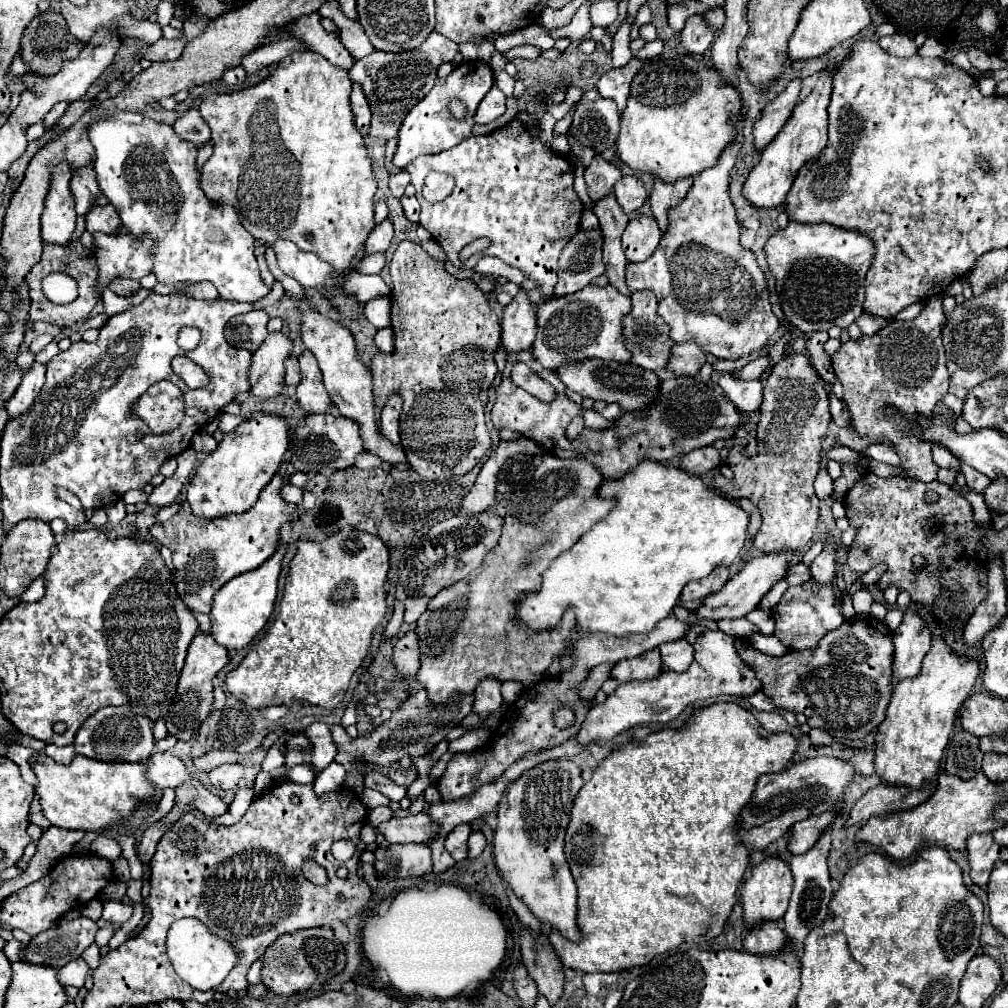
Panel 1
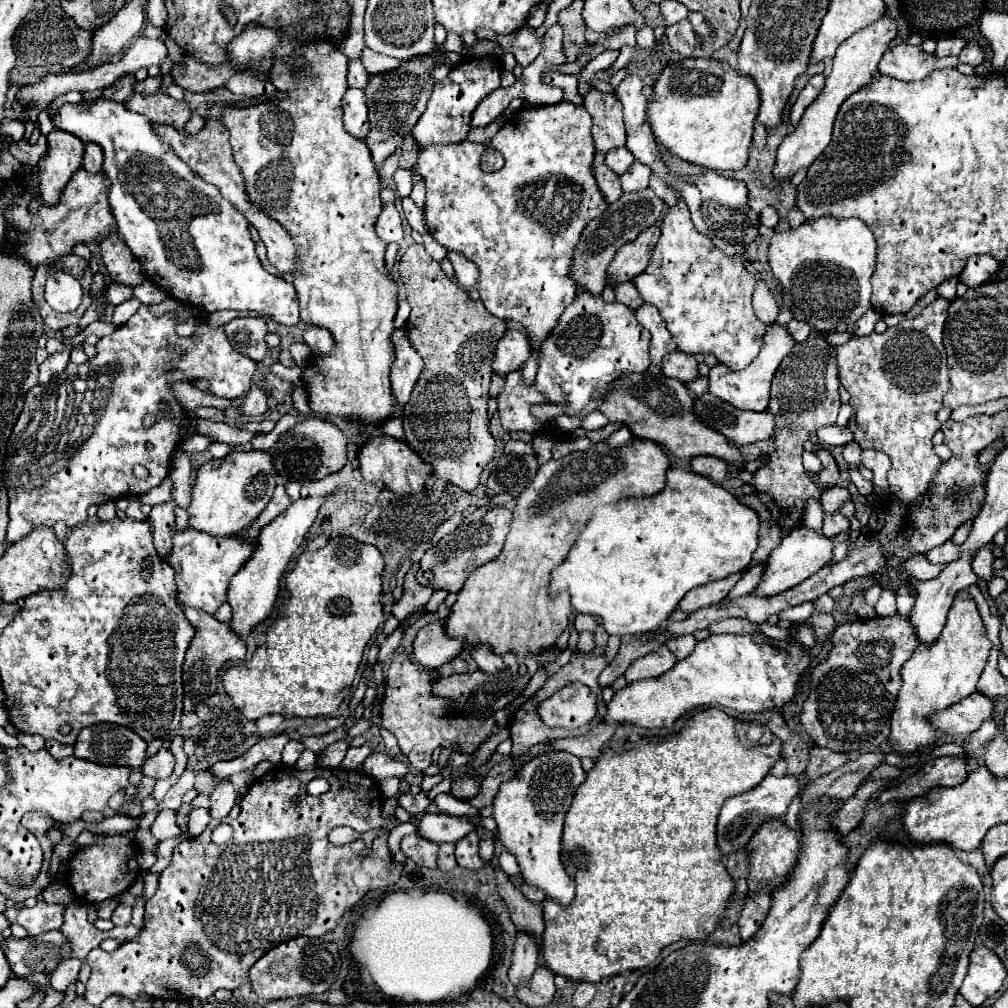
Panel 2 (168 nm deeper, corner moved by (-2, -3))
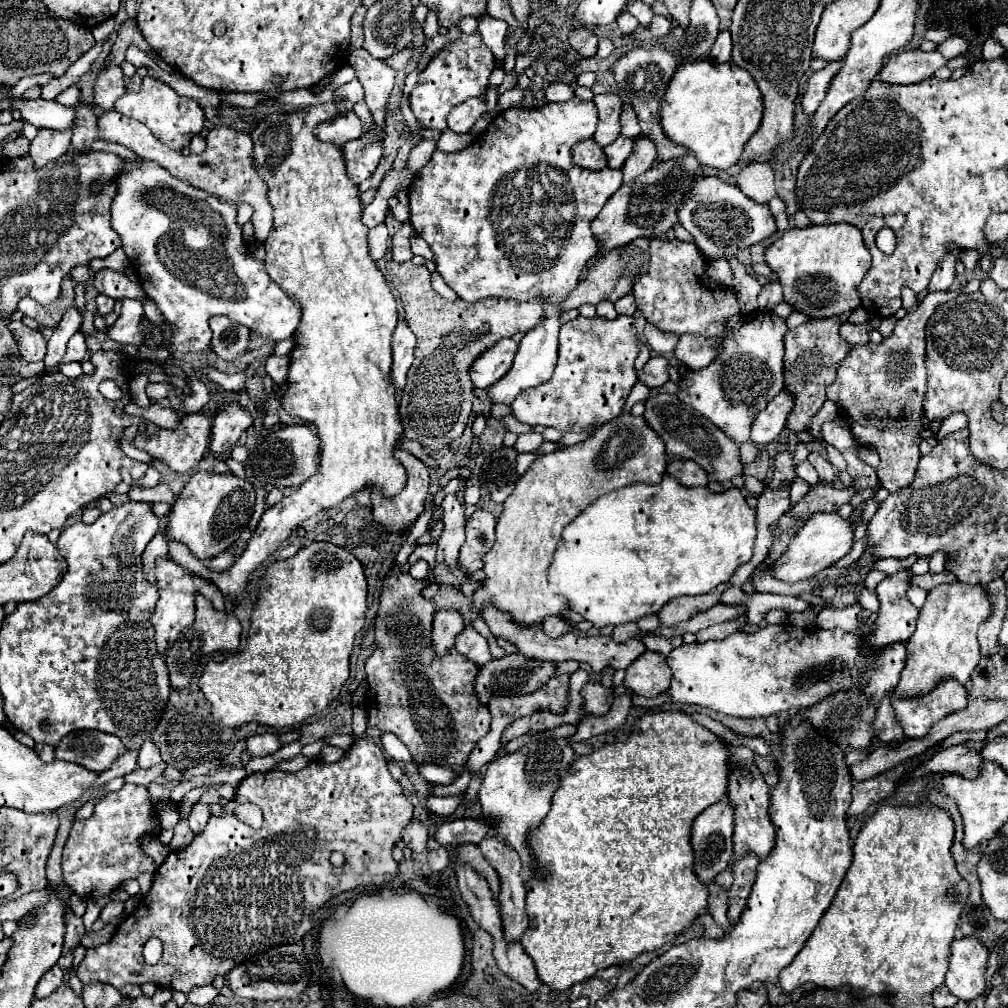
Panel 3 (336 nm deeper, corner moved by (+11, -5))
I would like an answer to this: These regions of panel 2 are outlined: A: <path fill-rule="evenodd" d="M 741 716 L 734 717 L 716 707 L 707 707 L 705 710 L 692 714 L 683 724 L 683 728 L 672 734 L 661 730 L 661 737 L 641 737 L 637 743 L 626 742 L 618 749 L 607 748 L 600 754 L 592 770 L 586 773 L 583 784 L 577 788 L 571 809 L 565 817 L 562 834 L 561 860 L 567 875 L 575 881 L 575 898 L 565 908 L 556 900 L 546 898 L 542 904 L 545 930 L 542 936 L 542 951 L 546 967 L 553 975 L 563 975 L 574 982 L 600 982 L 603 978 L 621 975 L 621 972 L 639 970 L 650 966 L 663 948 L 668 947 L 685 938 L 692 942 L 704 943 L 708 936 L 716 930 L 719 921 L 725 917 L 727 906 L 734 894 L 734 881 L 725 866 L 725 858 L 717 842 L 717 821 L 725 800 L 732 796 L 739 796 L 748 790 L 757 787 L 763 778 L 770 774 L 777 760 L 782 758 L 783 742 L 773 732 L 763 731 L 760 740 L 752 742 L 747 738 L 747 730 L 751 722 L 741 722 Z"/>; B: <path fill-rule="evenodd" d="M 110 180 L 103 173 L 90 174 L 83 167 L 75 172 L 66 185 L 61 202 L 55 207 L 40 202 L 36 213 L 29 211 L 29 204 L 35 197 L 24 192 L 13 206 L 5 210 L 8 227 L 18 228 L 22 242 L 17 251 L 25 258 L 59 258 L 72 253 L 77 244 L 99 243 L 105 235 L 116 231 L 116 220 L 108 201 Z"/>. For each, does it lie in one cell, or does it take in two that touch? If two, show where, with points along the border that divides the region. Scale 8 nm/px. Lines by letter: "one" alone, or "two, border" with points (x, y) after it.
A: one
B: one

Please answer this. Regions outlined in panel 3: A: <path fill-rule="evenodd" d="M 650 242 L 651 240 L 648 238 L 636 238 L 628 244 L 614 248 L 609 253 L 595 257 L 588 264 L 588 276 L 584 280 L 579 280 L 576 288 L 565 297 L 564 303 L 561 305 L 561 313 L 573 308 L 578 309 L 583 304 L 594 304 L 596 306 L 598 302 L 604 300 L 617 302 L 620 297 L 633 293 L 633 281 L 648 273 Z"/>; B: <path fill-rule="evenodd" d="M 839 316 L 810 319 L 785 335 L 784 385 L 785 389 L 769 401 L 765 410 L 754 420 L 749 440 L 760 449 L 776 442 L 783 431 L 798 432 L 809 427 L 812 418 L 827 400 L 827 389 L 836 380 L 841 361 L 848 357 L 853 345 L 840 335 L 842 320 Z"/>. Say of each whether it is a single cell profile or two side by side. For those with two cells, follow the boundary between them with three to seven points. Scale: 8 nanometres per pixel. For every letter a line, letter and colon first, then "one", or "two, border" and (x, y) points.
A: one
B: two, border (785, 389), (794, 396), (792, 411), (787, 416), (785, 424), (787, 429)

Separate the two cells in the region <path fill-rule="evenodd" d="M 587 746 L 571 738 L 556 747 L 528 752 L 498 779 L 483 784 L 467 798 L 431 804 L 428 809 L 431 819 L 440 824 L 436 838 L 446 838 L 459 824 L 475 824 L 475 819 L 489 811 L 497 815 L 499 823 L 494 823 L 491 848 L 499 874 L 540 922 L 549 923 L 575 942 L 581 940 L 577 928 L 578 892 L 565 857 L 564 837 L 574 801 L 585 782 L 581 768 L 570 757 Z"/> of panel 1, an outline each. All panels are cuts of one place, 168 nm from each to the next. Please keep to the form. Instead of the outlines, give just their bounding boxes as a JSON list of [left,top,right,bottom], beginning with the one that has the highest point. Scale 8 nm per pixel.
[[428,738,588,838],[493,758,584,941]]

